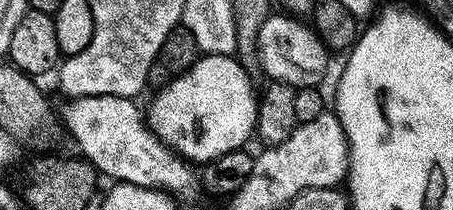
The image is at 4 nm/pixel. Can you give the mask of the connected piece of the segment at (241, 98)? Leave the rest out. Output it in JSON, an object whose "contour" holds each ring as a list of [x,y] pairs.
{"contour":[[[201,55],[181,76],[174,76],[159,89],[160,92],[146,104],[146,119],[152,133],[171,148],[177,156],[203,166],[227,152],[238,152],[245,147],[248,139],[253,139],[256,131],[257,93],[252,93],[249,69],[240,63],[235,55]]]}

